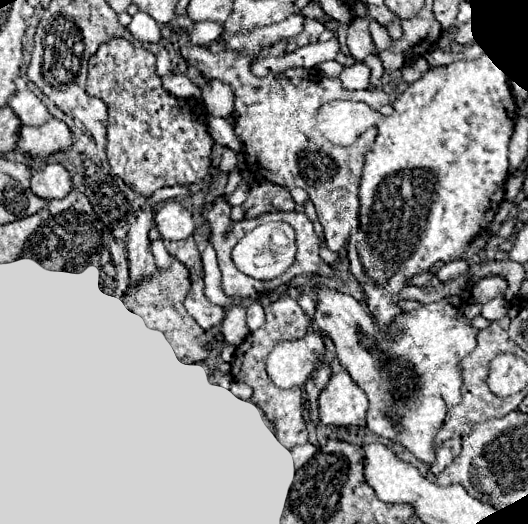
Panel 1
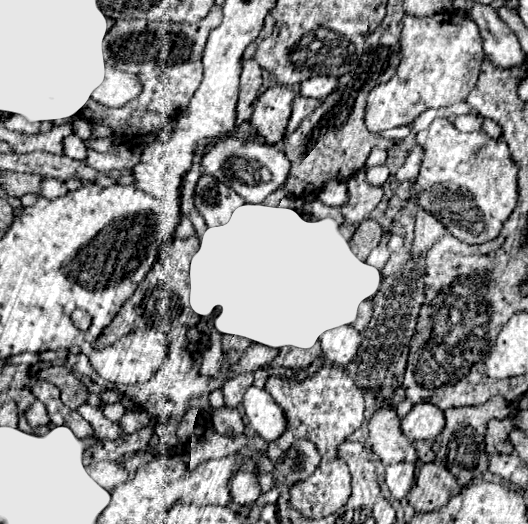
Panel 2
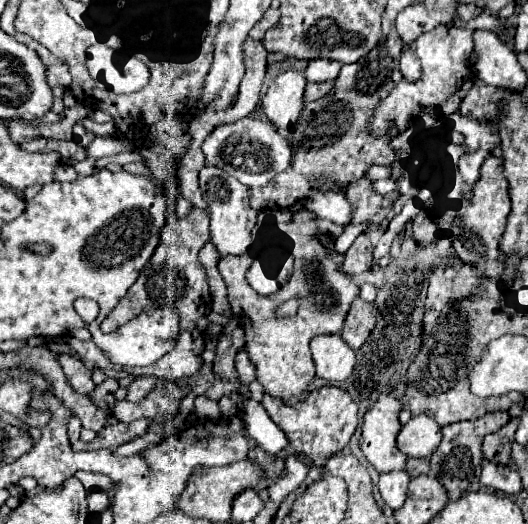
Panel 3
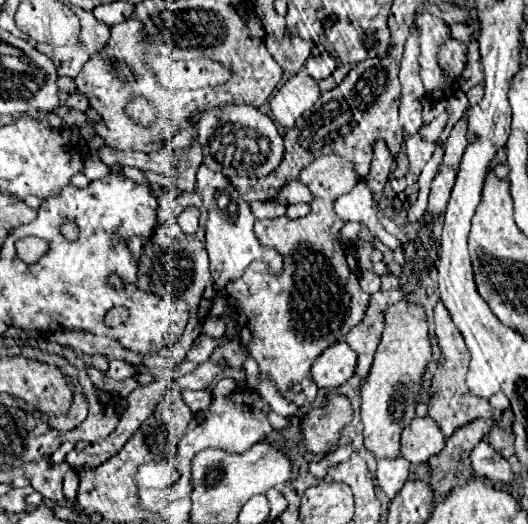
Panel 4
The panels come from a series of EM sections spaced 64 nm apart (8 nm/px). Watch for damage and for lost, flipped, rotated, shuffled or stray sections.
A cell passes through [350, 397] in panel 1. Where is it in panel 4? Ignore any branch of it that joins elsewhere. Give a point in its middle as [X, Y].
[299, 94]

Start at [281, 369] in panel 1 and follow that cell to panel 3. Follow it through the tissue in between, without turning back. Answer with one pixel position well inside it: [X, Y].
[251, 150]

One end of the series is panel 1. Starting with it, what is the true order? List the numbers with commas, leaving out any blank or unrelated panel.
1, 2, 3, 4

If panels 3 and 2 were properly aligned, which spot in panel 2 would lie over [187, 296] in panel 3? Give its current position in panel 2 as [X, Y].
[181, 310]

